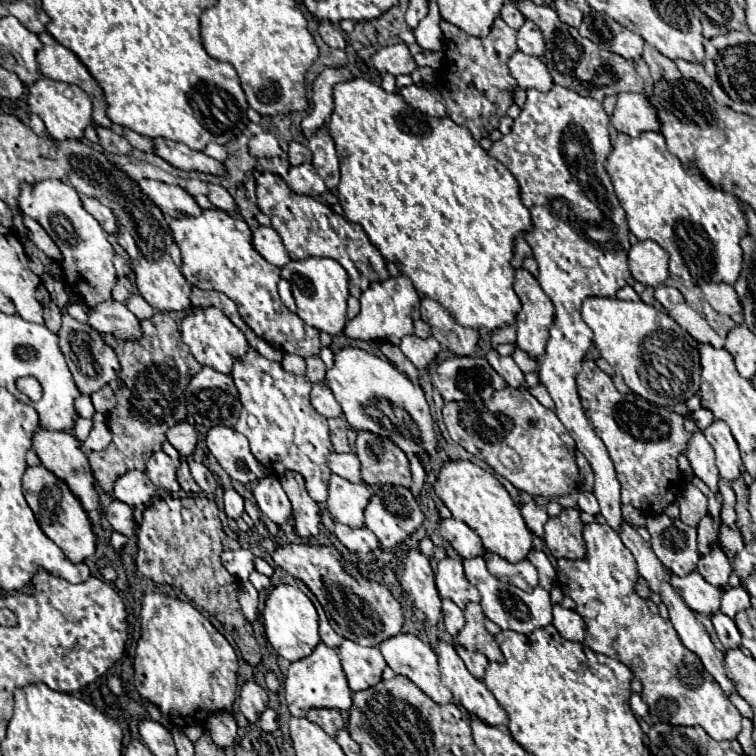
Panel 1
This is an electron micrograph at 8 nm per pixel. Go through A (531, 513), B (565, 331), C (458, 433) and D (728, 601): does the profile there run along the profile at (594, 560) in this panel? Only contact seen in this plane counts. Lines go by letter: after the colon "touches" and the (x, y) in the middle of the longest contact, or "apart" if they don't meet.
A: apart
B: touches (612, 528)
C: apart
D: apart

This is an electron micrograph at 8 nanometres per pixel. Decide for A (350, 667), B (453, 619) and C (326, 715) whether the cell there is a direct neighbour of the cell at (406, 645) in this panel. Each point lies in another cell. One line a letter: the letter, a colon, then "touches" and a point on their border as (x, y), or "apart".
A: touches (382, 655)
B: apart
C: apart

